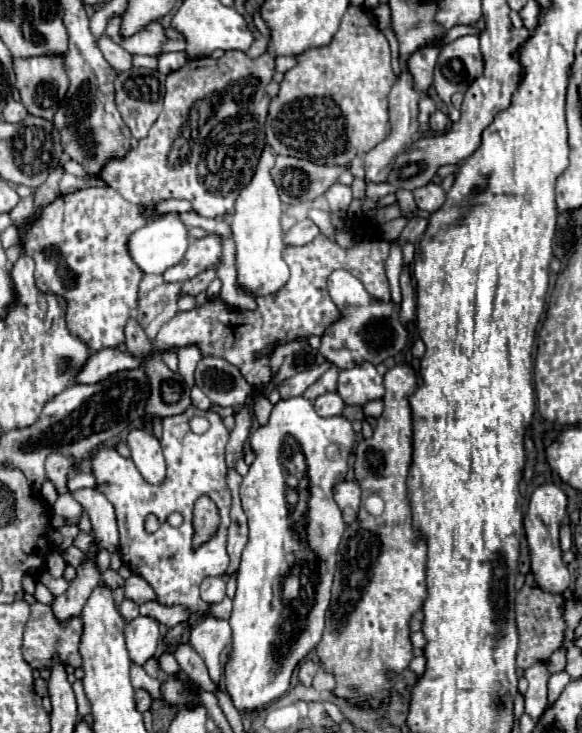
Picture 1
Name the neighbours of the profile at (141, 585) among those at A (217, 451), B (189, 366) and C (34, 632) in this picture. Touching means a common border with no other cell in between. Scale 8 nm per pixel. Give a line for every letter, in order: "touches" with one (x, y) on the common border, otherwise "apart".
A: touches (147, 583)
B: apart
C: apart

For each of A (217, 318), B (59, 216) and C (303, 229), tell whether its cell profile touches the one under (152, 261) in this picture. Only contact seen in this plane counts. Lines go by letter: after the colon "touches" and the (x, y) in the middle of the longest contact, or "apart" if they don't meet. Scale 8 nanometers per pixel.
A: apart
B: touches (129, 248)
C: apart

